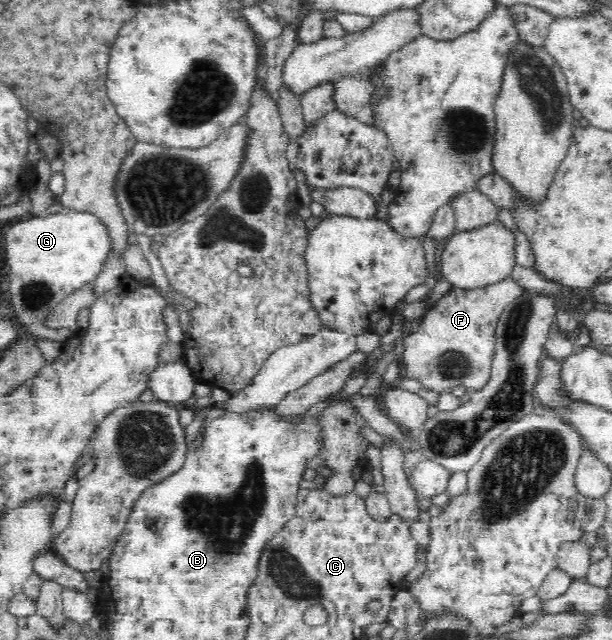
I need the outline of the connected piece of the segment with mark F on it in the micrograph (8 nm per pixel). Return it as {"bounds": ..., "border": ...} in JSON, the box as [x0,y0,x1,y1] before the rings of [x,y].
{"bounds":[399,276,522,393],"border":[[[509,276],[479,289],[450,289],[427,309],[419,331],[403,336],[399,361],[406,377],[417,379],[437,393],[451,392],[456,387],[465,387],[468,393],[483,389],[491,377],[497,322],[507,304],[522,291]]]}

